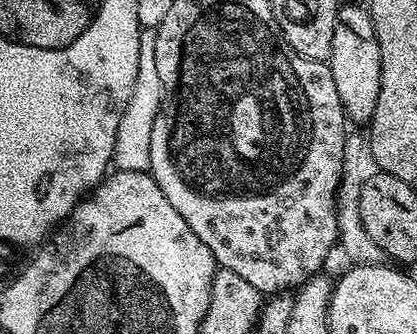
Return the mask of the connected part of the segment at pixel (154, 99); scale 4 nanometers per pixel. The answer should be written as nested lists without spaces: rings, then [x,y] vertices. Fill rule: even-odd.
[[[142,28],[140,34],[140,62],[136,62],[136,82],[132,86],[132,98],[120,114],[120,126],[116,130],[113,167],[119,172],[149,172],[152,162],[152,126],[164,102],[164,82],[156,71],[156,34],[157,28]]]

